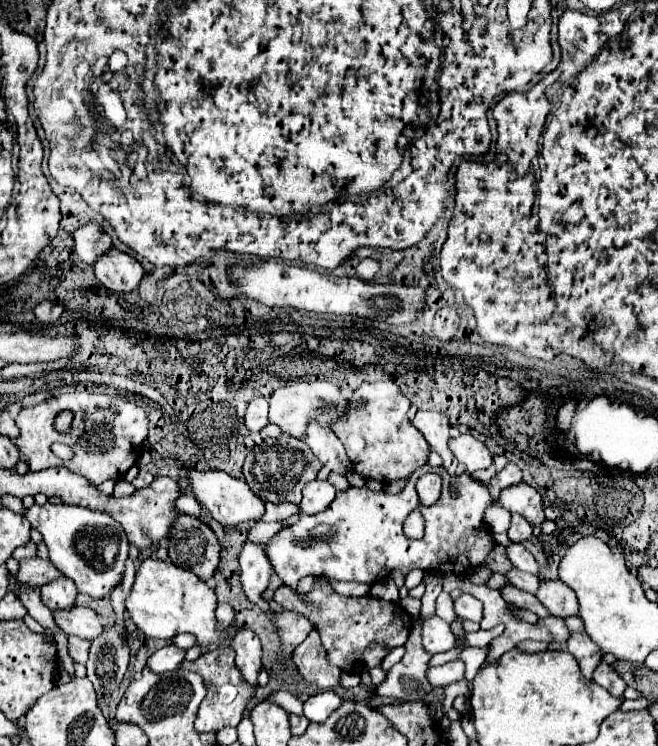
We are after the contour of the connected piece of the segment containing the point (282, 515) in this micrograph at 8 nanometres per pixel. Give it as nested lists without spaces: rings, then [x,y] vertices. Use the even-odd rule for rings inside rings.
[[[266,502],[266,512],[262,514],[262,522],[274,522],[274,520],[286,520],[288,516],[296,514],[298,512],[298,506],[296,504],[288,504],[288,502],[280,502],[280,504],[274,504],[274,502]]]

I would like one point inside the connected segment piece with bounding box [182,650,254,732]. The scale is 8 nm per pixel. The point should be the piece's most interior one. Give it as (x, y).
(227, 695)

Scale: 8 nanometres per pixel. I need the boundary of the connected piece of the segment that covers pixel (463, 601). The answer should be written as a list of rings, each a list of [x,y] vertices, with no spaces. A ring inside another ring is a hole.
[[[460,594],[454,600],[454,610],[456,610],[456,614],[460,614],[460,618],[468,618],[472,622],[482,620],[482,602],[478,598],[474,598],[472,594]]]

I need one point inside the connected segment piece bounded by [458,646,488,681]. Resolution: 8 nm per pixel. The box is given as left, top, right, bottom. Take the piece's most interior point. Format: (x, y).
(473, 658)

